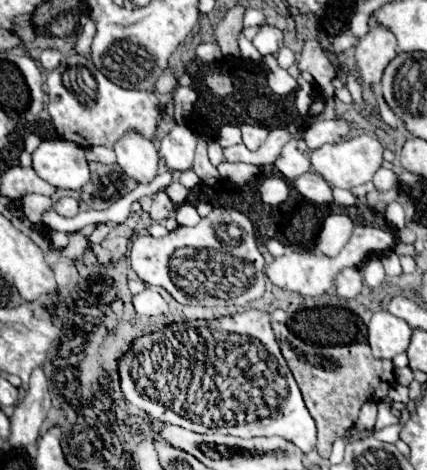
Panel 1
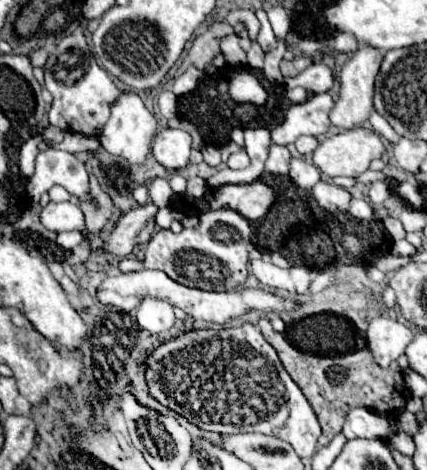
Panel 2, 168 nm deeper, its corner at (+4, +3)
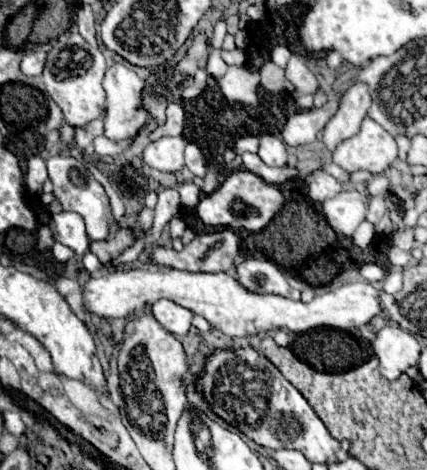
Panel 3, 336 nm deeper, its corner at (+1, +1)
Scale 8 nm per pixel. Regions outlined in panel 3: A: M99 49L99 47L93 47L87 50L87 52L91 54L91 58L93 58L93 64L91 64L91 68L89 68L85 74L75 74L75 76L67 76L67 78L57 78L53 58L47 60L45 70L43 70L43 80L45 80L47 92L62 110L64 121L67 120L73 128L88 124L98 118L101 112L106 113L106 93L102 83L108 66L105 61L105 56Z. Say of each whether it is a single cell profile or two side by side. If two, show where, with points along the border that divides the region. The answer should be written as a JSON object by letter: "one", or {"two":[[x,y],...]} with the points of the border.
{"A":"one"}

